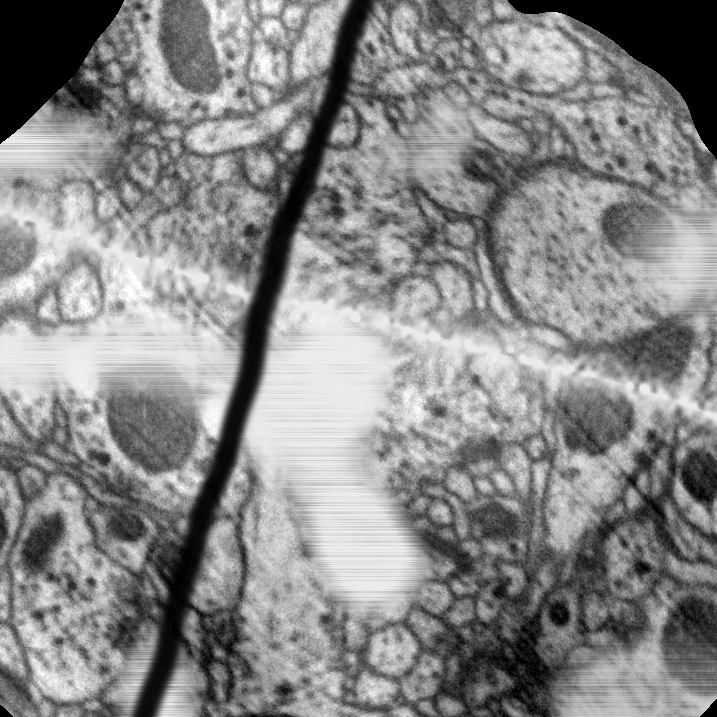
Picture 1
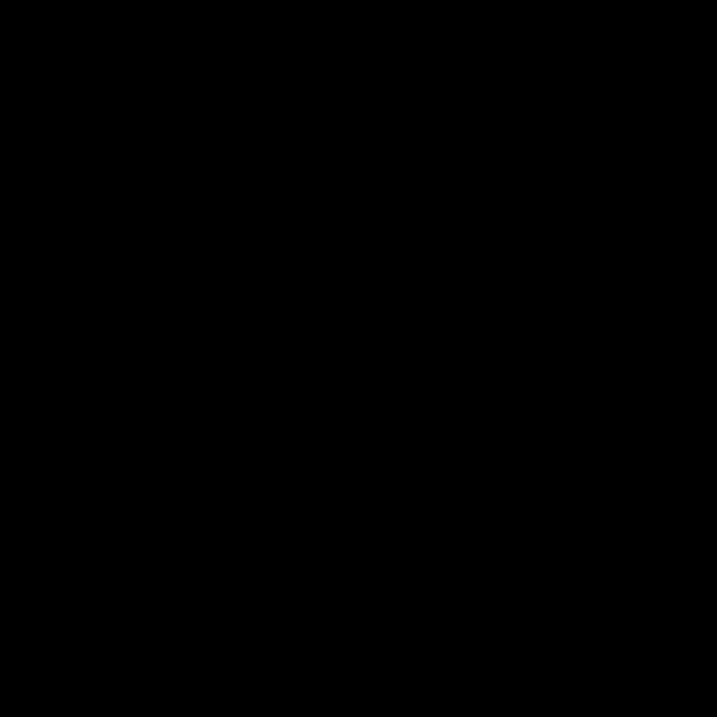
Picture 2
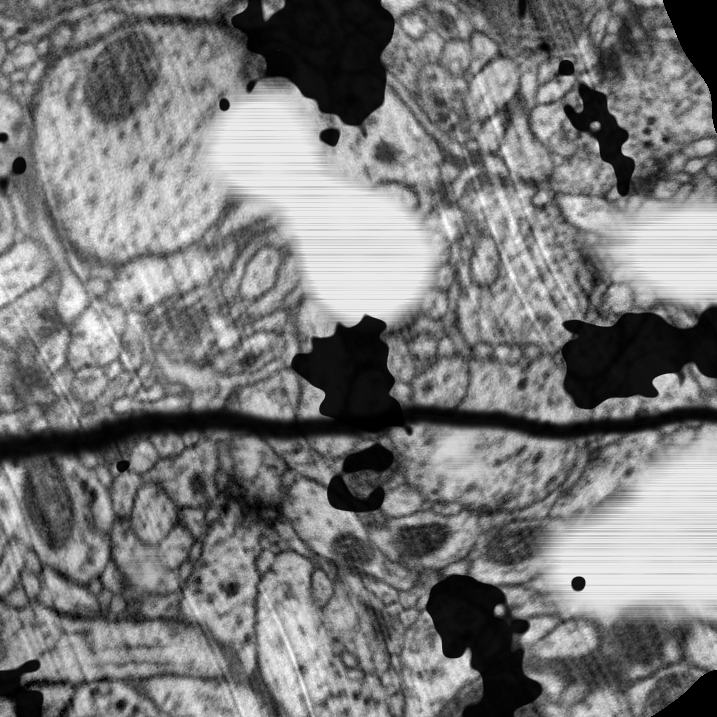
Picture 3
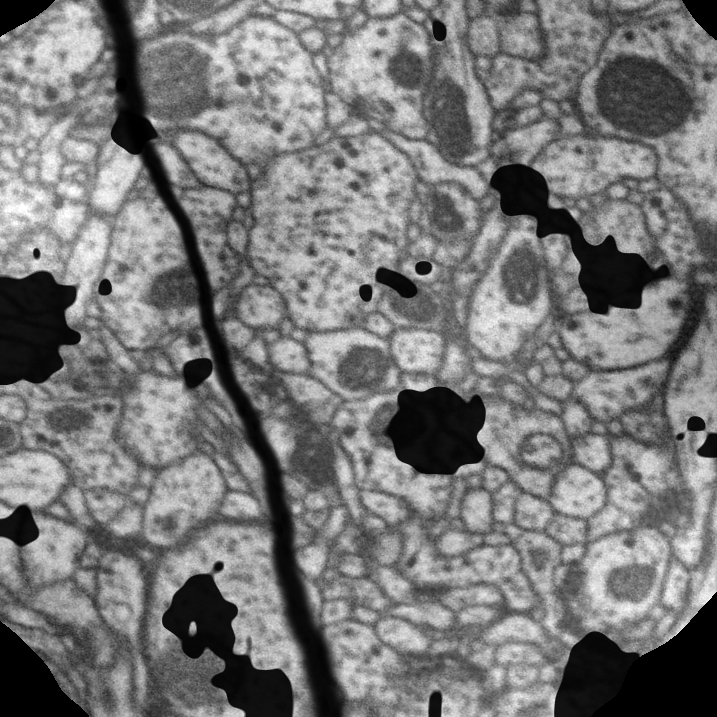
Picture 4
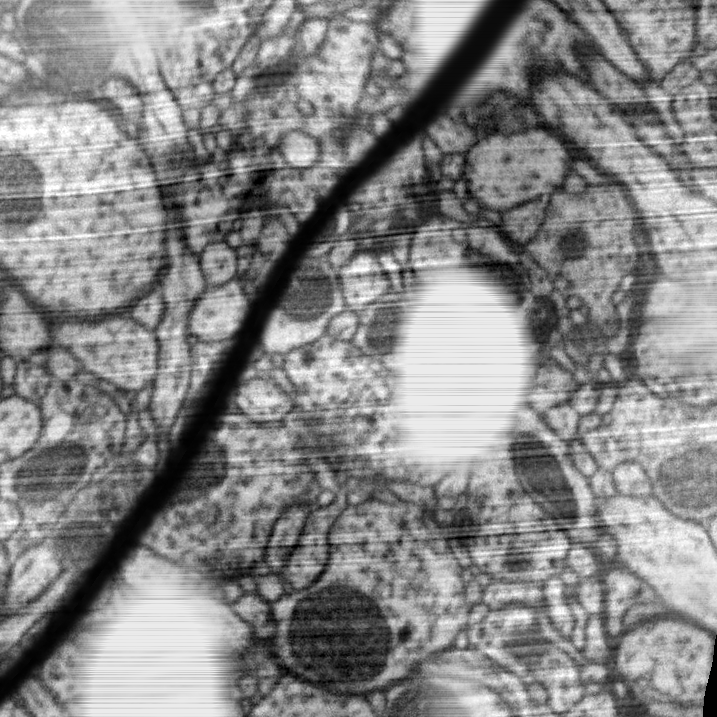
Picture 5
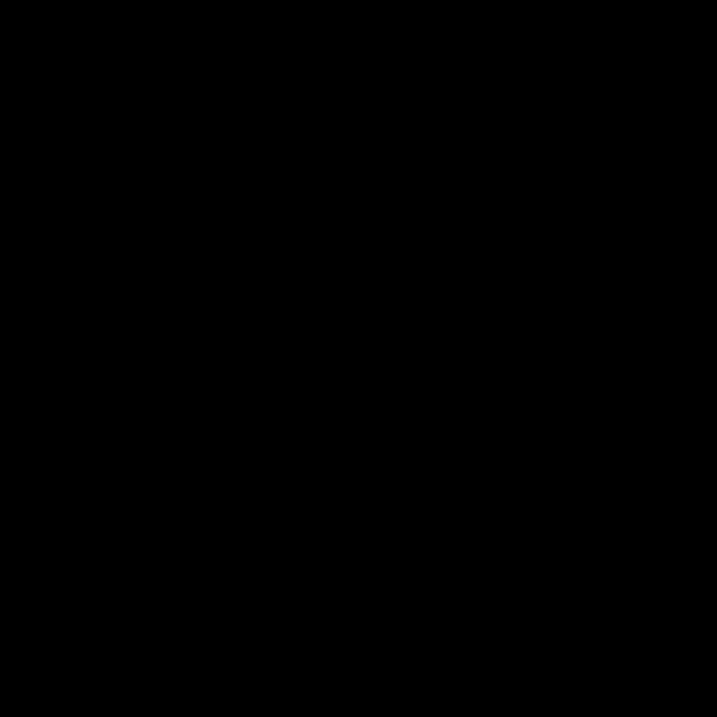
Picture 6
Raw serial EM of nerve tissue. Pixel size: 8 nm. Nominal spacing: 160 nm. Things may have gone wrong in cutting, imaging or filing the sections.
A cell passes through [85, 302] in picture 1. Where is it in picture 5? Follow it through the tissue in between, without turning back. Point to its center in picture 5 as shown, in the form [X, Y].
[303, 565]

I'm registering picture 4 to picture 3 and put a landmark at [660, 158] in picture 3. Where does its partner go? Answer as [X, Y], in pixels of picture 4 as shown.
[28, 163]

